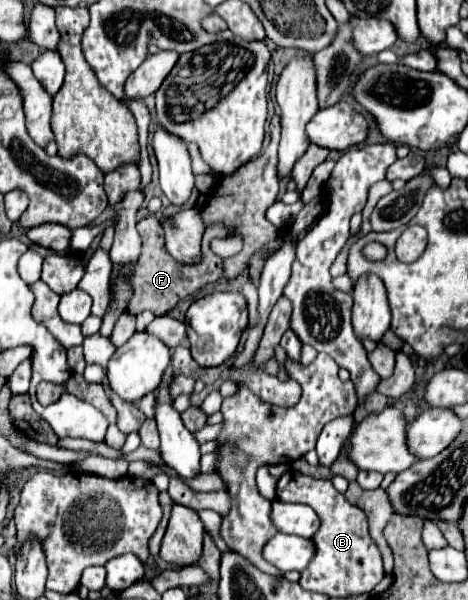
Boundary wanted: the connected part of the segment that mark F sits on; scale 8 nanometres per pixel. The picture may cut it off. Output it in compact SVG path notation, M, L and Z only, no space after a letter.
M157 218L139 220L137 232L143 238L143 248L141 248L141 256L137 260L137 270L133 270L133 276L131 276L133 296L127 304L129 314L139 314L143 310L151 310L155 316L167 314L173 306L177 306L179 300L187 298L195 290L199 290L211 282L217 282L225 276L223 258L213 254L211 250L209 250L207 258L197 266L185 266L185 264L179 264L177 260L173 260L173 256L169 256L169 252L165 250L165 232Z

